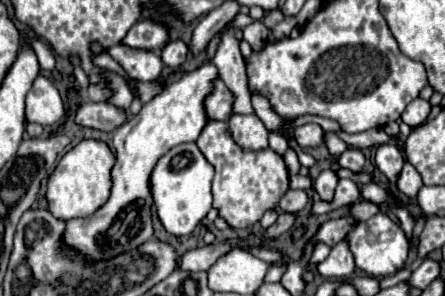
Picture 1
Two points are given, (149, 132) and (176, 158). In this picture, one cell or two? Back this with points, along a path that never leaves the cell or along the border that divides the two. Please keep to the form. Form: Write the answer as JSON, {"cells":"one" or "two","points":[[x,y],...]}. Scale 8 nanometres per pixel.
{"cells":"two","points":[[154,208],[149,181],[156,162],[174,146],[195,142]]}

